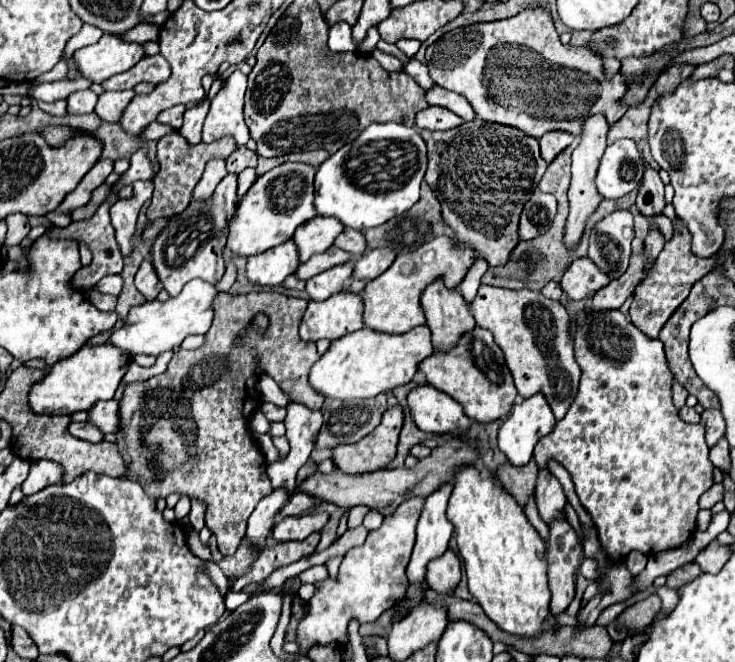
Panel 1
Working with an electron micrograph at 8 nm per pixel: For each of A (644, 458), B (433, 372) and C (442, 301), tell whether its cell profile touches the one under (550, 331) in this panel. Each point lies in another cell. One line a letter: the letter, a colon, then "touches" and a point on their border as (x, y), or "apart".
A: touches (578, 381)
B: touches (503, 356)
C: touches (472, 314)

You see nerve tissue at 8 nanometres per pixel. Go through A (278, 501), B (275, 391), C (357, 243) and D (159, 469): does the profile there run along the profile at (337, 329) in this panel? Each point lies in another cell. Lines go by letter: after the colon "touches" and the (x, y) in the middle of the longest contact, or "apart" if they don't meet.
A: apart
B: apart
C: apart
D: touches (299, 326)

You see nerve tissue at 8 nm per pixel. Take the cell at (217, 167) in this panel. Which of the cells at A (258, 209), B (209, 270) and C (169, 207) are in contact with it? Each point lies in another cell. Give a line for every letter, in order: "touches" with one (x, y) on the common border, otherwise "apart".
A: apart
B: touches (213, 192)
C: touches (202, 173)

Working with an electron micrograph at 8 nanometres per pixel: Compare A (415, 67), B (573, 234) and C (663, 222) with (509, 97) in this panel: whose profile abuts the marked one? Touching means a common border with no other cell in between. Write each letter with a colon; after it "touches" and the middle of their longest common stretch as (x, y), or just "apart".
A: touches (429, 74)
B: touches (594, 114)
C: apart

